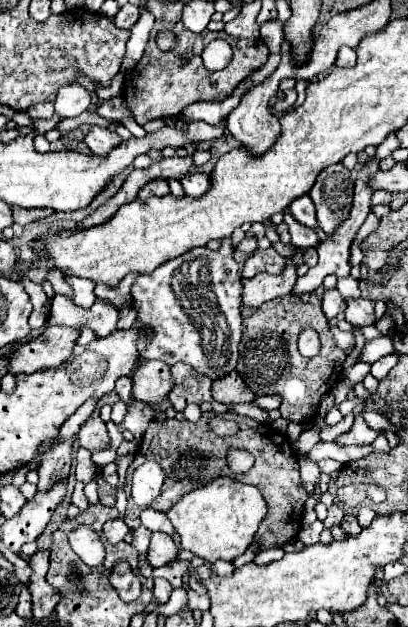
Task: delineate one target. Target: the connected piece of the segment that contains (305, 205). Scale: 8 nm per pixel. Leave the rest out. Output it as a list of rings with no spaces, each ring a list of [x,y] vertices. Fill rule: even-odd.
[[[302,195],[302,197],[298,197],[294,203],[290,203],[290,215],[298,221],[298,223],[302,223],[302,225],[306,225],[306,227],[310,227],[310,229],[314,229],[316,227],[316,223],[314,223],[314,203],[312,203],[312,199],[310,199],[310,195]]]

